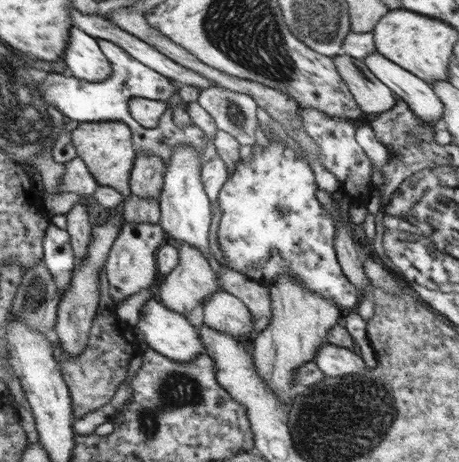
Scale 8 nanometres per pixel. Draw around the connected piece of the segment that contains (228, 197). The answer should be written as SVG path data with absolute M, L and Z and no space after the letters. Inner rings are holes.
M265 126L260 127L269 140L269 146L264 148L259 144L251 145L251 159L240 160L234 166L234 174L228 176L218 194L217 201L222 212L220 218L222 221L218 226L217 237L220 250L227 261L226 266L267 287L272 282L276 282L280 274L286 274L298 280L306 290L336 305L339 304L344 308L357 308L361 295L359 289L348 280L340 268L338 255L334 249L337 222L332 215L326 213L326 209L322 209L315 195L317 185L314 181L314 173L308 165L309 162L280 138L268 136L271 130Z

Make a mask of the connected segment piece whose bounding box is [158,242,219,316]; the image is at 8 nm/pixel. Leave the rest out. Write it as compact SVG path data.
M180 242L180 262L178 266L165 275L164 281L160 284L158 291L160 300L169 307L170 310L177 311L181 315L189 315L194 308L202 306L214 292L218 292L218 281L216 281L216 273L212 270L212 266L208 260L202 256L202 252L186 242Z

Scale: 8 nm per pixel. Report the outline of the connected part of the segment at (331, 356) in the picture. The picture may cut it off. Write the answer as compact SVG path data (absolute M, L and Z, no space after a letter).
M332 343L324 344L316 356L316 363L322 372L332 378L348 378L348 376L362 376L368 372L368 366L364 363L358 352L351 351L342 346L336 346Z

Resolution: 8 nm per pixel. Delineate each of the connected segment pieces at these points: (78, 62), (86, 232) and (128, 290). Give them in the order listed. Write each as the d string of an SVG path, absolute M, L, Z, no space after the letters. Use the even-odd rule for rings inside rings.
M78 28L70 30L70 44L62 55L75 78L89 81L104 81L112 75L112 63L98 46L94 37Z
M76 203L65 215L73 253L77 258L76 264L82 264L88 254L93 235L88 210L83 204Z
M125 223L120 236L114 241L108 262L105 265L106 276L110 285L109 293L115 306L124 302L128 296L138 294L144 288L150 288L154 284L154 278L158 272L155 252L162 246L166 235L159 225Z

